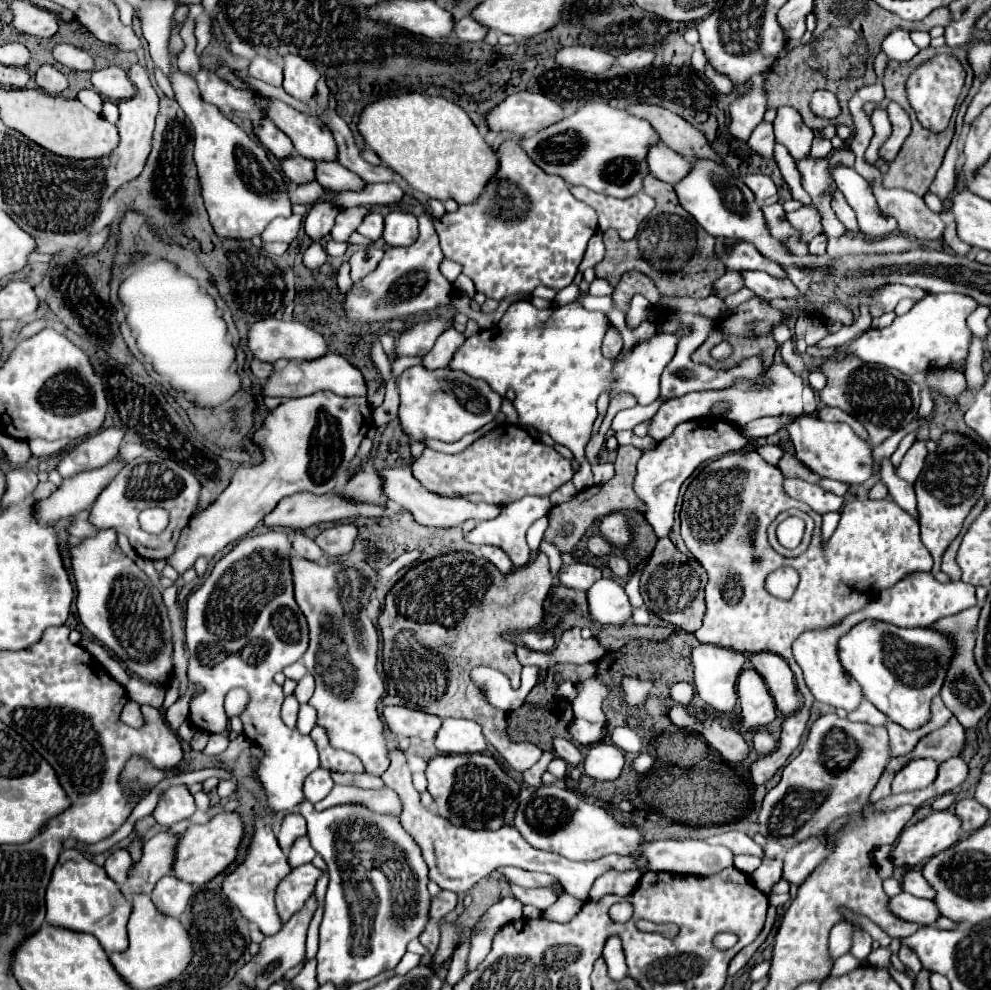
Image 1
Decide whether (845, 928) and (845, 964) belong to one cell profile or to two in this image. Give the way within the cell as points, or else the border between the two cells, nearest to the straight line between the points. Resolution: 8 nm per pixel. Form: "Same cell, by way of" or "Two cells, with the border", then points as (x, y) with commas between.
Two cells, with the border (833, 960), (836, 960), (838, 959), (838, 957), (844, 956), (845, 954), (851, 952)

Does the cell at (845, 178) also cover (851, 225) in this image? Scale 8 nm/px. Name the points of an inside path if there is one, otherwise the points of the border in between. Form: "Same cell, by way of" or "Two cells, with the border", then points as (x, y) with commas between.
Two cells, with the border (836, 189), (844, 194), (848, 205), (854, 210), (859, 229)

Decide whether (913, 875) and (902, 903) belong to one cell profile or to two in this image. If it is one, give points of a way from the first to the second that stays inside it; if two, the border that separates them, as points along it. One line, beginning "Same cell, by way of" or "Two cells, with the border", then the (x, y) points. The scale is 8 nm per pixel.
Two cells, with the border (902, 892), (910, 893), (910, 895), (915, 895), (916, 897), (933, 900)

